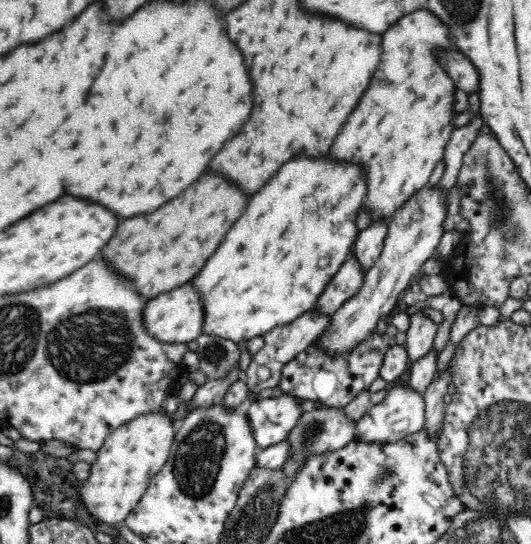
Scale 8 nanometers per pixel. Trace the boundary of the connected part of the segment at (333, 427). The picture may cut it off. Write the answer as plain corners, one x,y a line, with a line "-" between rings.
323,407
321,410
303,413
285,440
291,444
289,458
295,459
301,469
310,461
311,455
337,452
340,448
345,448
350,442
355,441
355,431
357,431
357,422
350,421
343,409

